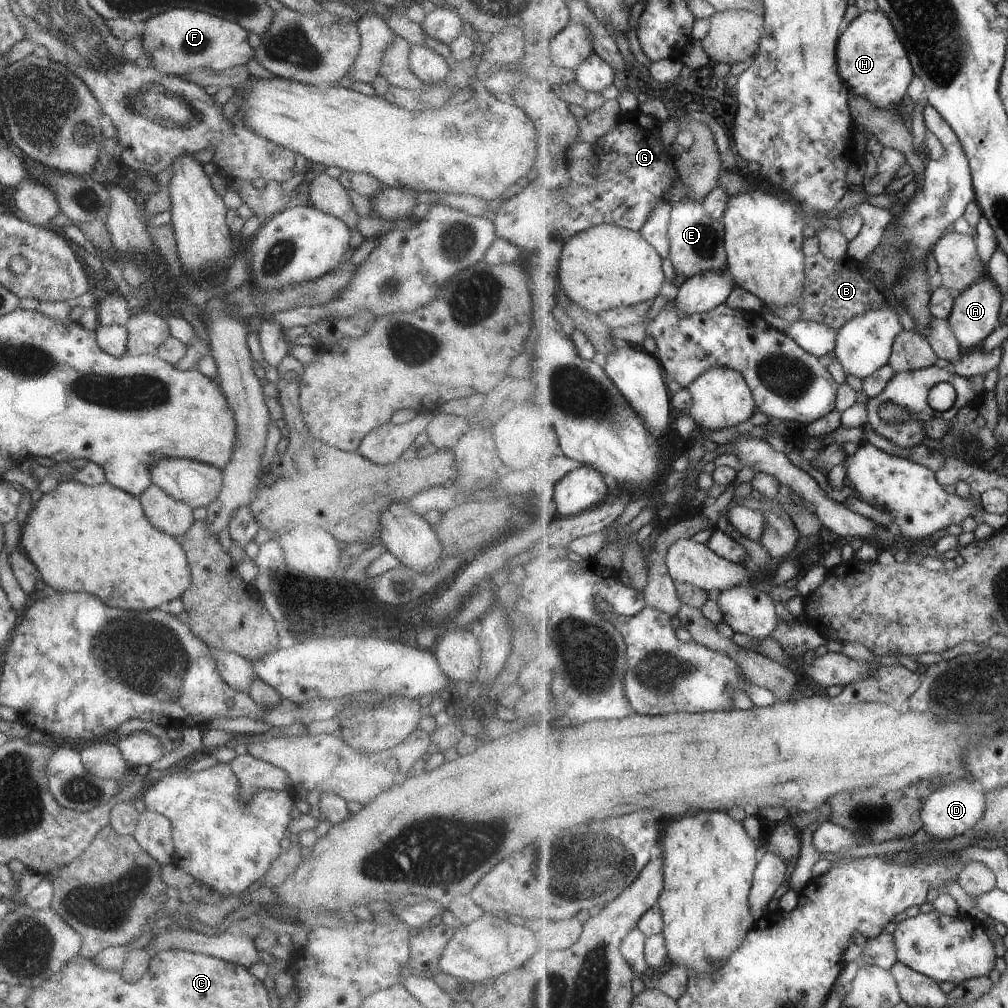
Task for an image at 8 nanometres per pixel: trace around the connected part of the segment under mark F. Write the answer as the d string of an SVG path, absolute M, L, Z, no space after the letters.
M176 8L164 10L144 20L138 35L142 38L141 44L144 52L150 54L150 63L155 70L164 75L180 77L195 69L209 69L217 72L245 65L251 58L254 58L254 50L247 43L247 33L238 24L220 19L212 14L188 8Z

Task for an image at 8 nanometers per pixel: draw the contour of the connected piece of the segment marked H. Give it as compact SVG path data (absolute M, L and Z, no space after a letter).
M863 11L853 19L840 36L837 64L840 77L848 90L872 102L878 109L889 111L899 108L915 78L908 50L885 11Z

